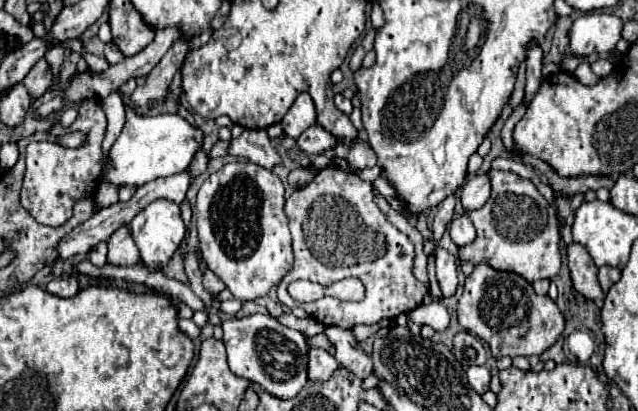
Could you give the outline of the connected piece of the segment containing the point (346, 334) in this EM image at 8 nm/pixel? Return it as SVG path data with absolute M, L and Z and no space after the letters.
M325 326L325 334L329 342L335 346L335 358L341 366L349 368L357 378L367 378L373 370L373 362L369 354L361 350L357 340L353 338L351 330L337 328L337 326Z

